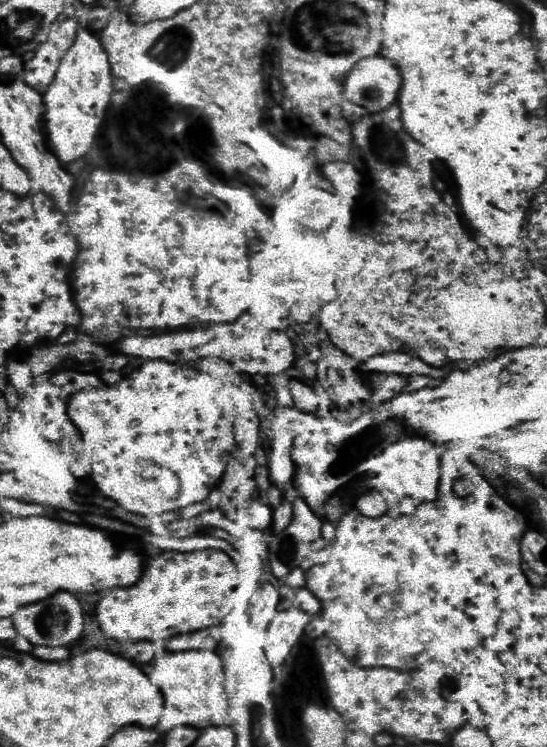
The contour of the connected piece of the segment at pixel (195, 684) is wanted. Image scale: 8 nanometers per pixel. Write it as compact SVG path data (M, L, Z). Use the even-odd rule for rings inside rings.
M214 651L166 653L152 663L150 679L164 693L164 723L186 725L194 729L230 725L228 695L224 691L224 665Z

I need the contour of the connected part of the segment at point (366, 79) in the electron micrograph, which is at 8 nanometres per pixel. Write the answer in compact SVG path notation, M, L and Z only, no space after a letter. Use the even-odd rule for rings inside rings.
M366 57L360 59L344 77L344 97L368 113L384 111L390 103L394 103L400 77L392 61L384 57Z

